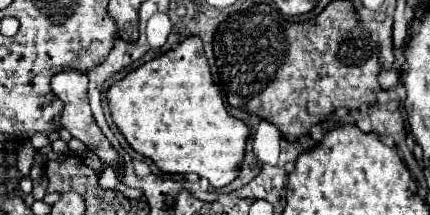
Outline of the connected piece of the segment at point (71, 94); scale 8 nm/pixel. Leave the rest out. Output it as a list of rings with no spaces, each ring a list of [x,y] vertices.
[[[63,71],[51,79],[51,87],[53,87],[55,95],[65,103],[65,109],[61,113],[61,127],[65,127],[75,139],[85,143],[101,159],[101,171],[107,167],[113,167],[119,173],[121,165],[123,165],[123,157],[111,147],[111,143],[105,139],[105,135],[101,133],[101,129],[97,127],[97,123],[93,119],[93,113],[89,109],[89,99],[87,99],[87,75],[79,73],[79,71]]]

